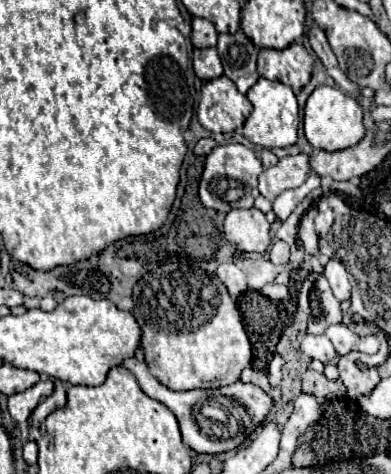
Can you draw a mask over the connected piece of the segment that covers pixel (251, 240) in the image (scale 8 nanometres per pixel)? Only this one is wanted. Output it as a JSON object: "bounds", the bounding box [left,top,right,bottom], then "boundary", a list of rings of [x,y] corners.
{"bounds":[224,209,270,253],"boundary":[[[232,209],[224,219],[224,239],[246,253],[264,253],[270,245],[270,223],[256,209]]]}

